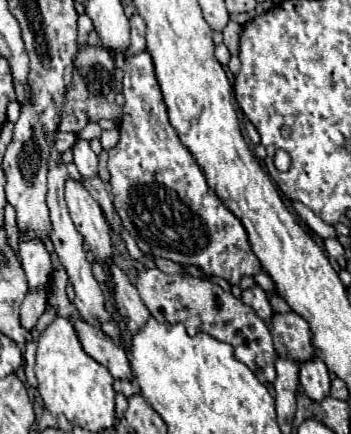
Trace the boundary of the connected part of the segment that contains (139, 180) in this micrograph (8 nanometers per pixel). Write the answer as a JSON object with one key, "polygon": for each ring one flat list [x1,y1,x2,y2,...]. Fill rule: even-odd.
{"polygon":[[147,51,131,55,123,65,123,119,121,141,109,151,113,205,123,227,131,233,143,253,165,257,181,265,195,265,205,273,237,285,243,275,259,273,261,265,249,249,241,221,221,205,209,189,203,171,181,145,167,119,167,107,155,77,153,59],[155,185,165,191,151,191]]}

